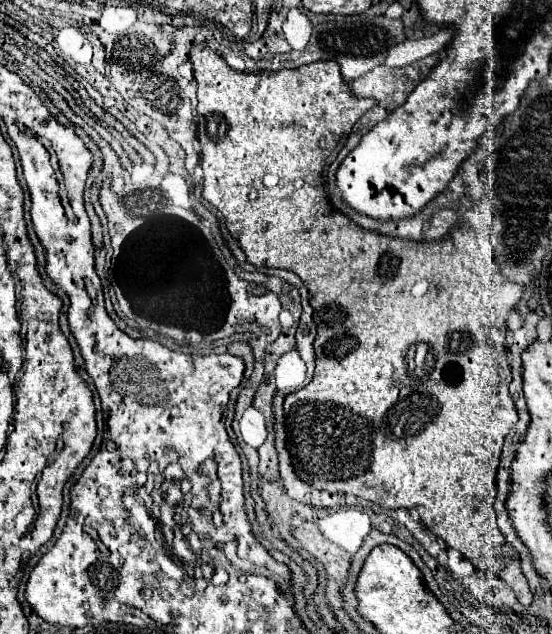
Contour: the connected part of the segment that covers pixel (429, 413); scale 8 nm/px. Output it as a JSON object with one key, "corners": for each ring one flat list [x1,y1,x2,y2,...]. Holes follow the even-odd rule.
{"corners":[[193,43,193,49,189,51,189,59,193,63,195,81,197,81,197,101,199,101,197,103,197,137,201,143,201,167,205,171,203,193,201,193,203,199,223,213,227,231,245,251,247,261,251,265,289,269,295,275,299,275,299,279,309,289,309,303,313,307,313,321,317,325,317,337,313,343,315,363,317,363,315,375,309,385,305,385,303,389,295,393,289,393,283,403,287,451,291,451,297,477,319,491,327,491,331,495,351,493,371,503,377,503,383,509,397,509,397,507,417,509,423,525,431,533,435,533,441,541,445,541,447,547,457,549,463,559,473,563,475,569,495,571,515,591,517,601,523,607,529,607,533,601,533,593,529,591,529,585,525,577,521,575,519,553,503,539,497,527,497,513,493,507,495,493,497,493,495,479,497,479,501,447,503,447,505,435,515,427,519,419,513,399,509,397,509,391,507,391,511,383,511,367,507,363,507,349,505,349,505,335,507,335,505,323,509,319,509,313,517,307,523,295,523,287,507,281,499,273,487,233,481,233,481,241,479,241,479,235,475,235,475,231,461,227,459,231,451,233,451,237,437,241,437,243,405,243,405,241,397,241,397,239,389,239,383,235,363,231,357,225,353,225,347,217,339,215,337,211,331,211,329,199,323,193,321,173,335,159,339,149,345,145,345,139,353,123,375,105,373,99,359,99,351,95,347,83,343,81,339,73,339,65,335,61,317,61,317,63,303,65,299,69,283,69,283,71,273,71,273,73,237,73,229,69,229,65,221,59,217,51,213,51,211,47,203,47,199,43],[421,343,425,343,423,357,417,353,417,345]]}

